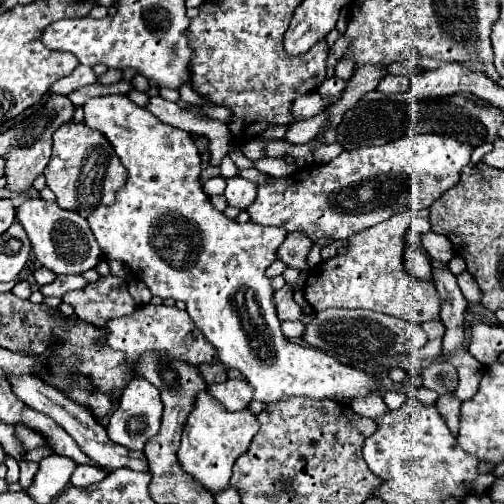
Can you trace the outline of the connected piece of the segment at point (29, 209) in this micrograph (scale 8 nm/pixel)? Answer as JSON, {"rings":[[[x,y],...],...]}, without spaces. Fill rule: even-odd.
{"rings":[[[28,198],[18,208],[18,222],[24,226],[36,260],[52,270],[54,274],[82,274],[96,266],[102,258],[102,250],[96,244],[96,238],[86,222],[72,210],[62,210],[56,202],[42,198]]]}

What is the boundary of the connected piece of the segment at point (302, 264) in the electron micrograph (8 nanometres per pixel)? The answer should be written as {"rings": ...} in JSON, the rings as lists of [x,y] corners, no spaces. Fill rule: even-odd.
{"rings":[[[290,232],[284,244],[278,248],[278,260],[296,270],[308,270],[308,252],[312,248],[312,240],[302,232]]]}

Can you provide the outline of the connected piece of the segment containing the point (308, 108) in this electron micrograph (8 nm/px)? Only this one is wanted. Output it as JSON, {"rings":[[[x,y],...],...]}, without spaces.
{"rings":[[[304,94],[302,98],[298,98],[298,102],[294,102],[294,118],[302,120],[302,118],[312,118],[314,114],[318,114],[318,110],[322,110],[324,102],[320,94]]]}

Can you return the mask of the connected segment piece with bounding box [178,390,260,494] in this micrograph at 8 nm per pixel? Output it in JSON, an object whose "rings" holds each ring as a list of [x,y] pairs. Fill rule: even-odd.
{"rings":[[[200,390],[182,430],[182,448],[178,452],[178,460],[188,474],[192,474],[212,494],[216,494],[230,486],[232,466],[236,458],[248,450],[258,428],[260,424],[254,412],[228,412],[216,398],[208,394],[208,390]]]}

